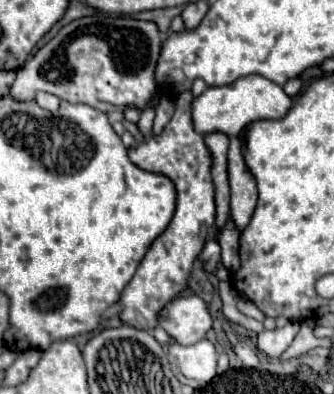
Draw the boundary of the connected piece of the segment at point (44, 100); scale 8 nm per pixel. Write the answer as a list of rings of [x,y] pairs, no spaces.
[[[39,91],[39,93],[35,95],[35,101],[37,101],[39,107],[43,107],[43,109],[47,109],[47,111],[55,111],[55,109],[59,107],[59,99],[57,99],[55,95],[51,95],[51,93]]]

